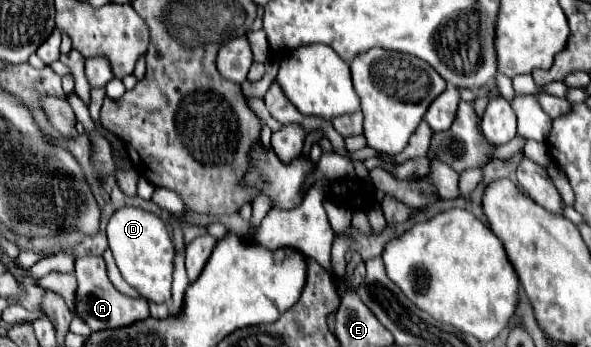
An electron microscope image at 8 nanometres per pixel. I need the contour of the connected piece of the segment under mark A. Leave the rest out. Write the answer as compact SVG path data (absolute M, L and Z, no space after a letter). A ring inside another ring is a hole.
M79 257L75 261L75 277L77 277L77 291L75 291L75 313L95 331L101 329L117 329L129 325L137 319L145 319L149 315L149 303L145 299L133 299L123 295L113 287L107 277L105 259L103 257ZM81 305L81 311L79 311Z

